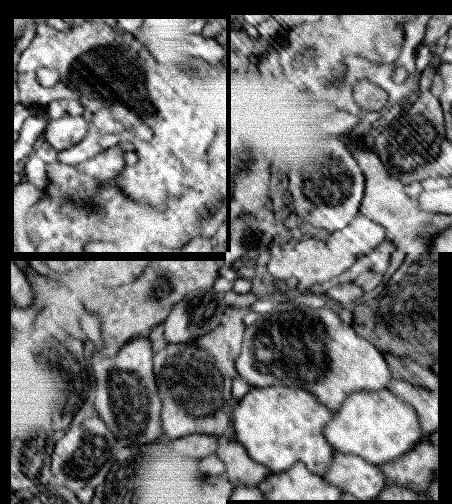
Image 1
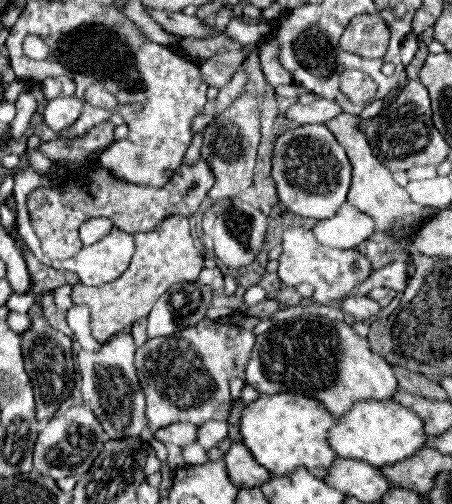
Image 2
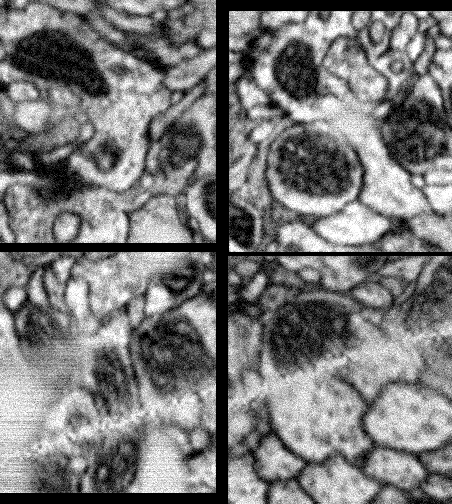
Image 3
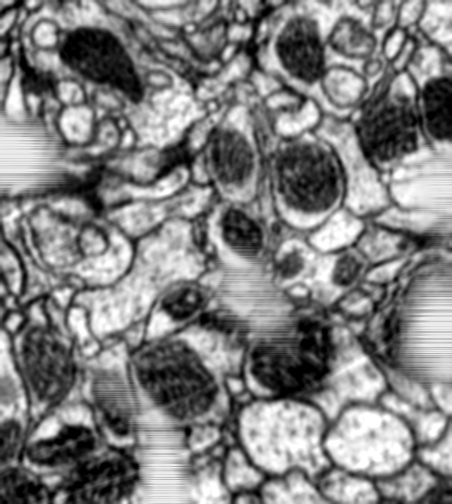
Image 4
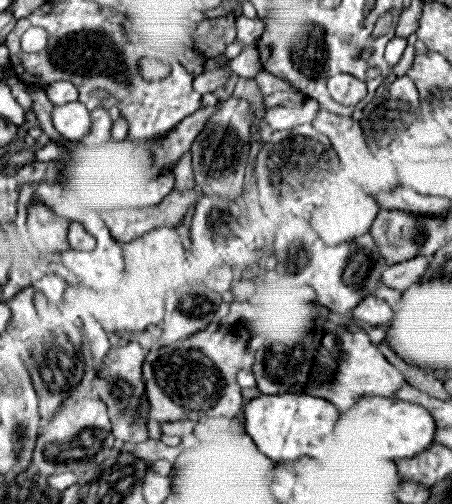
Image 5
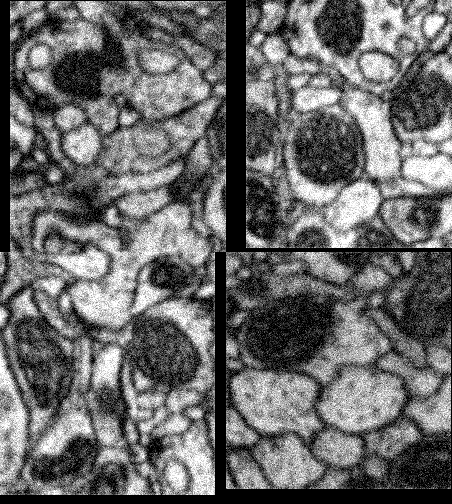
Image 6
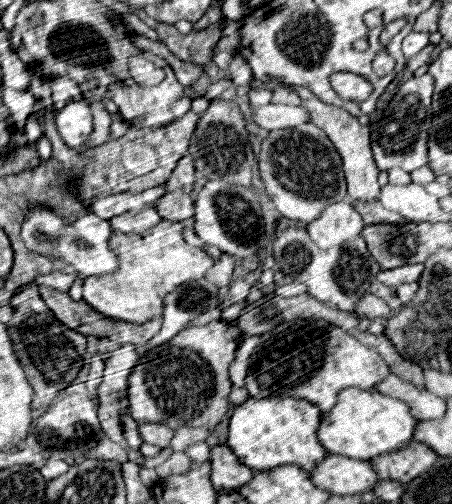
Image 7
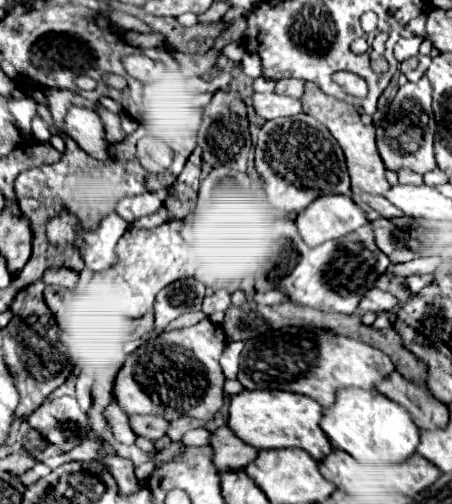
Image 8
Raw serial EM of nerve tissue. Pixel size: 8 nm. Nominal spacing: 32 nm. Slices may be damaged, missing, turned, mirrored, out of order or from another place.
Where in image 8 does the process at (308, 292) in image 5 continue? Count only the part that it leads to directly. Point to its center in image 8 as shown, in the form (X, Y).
(269, 298)

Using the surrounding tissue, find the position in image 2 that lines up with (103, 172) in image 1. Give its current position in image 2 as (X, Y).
(98, 148)

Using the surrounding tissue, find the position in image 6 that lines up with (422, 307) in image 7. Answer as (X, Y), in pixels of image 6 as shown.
(427, 275)

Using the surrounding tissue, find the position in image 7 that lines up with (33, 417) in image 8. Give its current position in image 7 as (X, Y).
(46, 412)

